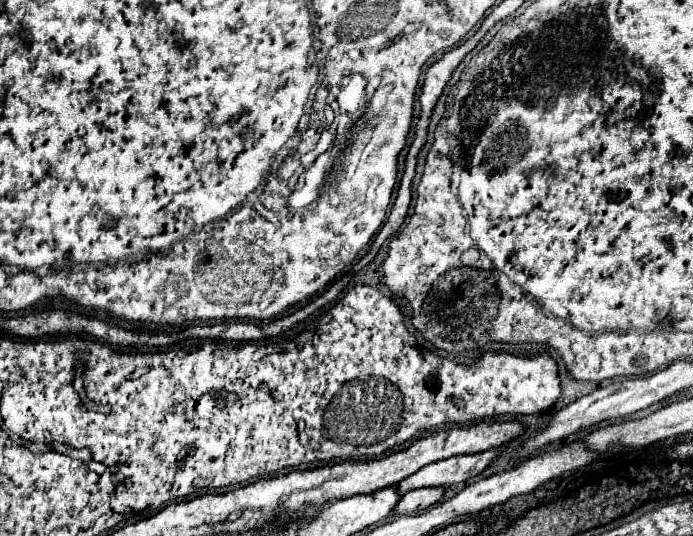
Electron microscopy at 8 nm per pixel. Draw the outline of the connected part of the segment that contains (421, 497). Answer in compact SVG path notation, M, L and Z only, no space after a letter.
M433 486L433 488L417 488L417 490L407 492L399 500L399 504L395 506L393 516L401 516L401 514L421 514L429 506L437 504L443 498L443 492L445 490L447 490L445 486Z

